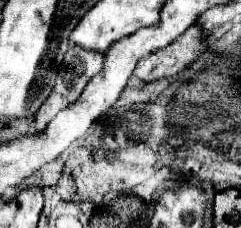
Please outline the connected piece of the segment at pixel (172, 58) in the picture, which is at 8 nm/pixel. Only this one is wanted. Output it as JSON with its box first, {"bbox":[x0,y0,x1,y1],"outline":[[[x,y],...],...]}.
{"bbox":[134,24,204,82],"outline":[[[192,24],[172,44],[158,48],[152,56],[140,60],[134,76],[142,82],[156,82],[182,72],[204,50],[204,32],[200,24]]]}

